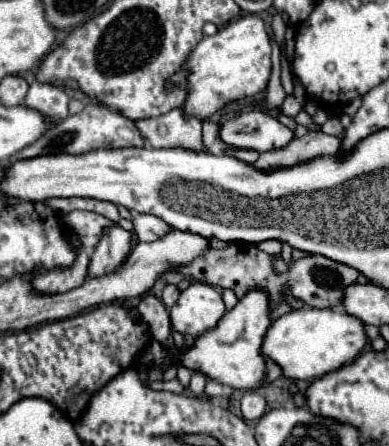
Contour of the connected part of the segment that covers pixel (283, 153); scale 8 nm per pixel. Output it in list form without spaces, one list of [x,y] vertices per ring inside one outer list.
[[[307,133],[301,139],[293,139],[287,147],[279,151],[261,153],[259,159],[253,163],[259,171],[275,171],[281,167],[293,167],[299,163],[307,163],[317,157],[331,157],[339,151],[341,137],[331,137],[325,133]]]

